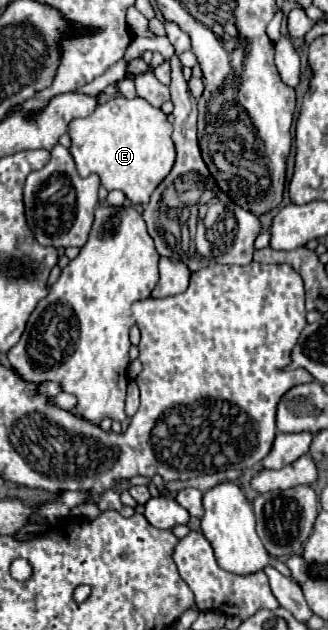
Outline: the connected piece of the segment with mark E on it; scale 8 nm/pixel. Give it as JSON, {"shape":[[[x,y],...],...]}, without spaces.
{"shape":[[[116,96],[100,106],[96,106],[96,110],[86,116],[86,118],[76,118],[70,122],[68,128],[72,146],[70,146],[70,154],[76,162],[78,174],[82,178],[90,176],[90,174],[98,174],[102,180],[102,186],[106,190],[122,190],[126,194],[126,198],[132,204],[148,204],[154,188],[168,176],[168,172],[172,170],[176,152],[174,152],[174,142],[172,142],[172,124],[168,122],[166,114],[160,108],[150,106],[144,98],[134,98],[134,100],[126,100],[122,96]]]}

